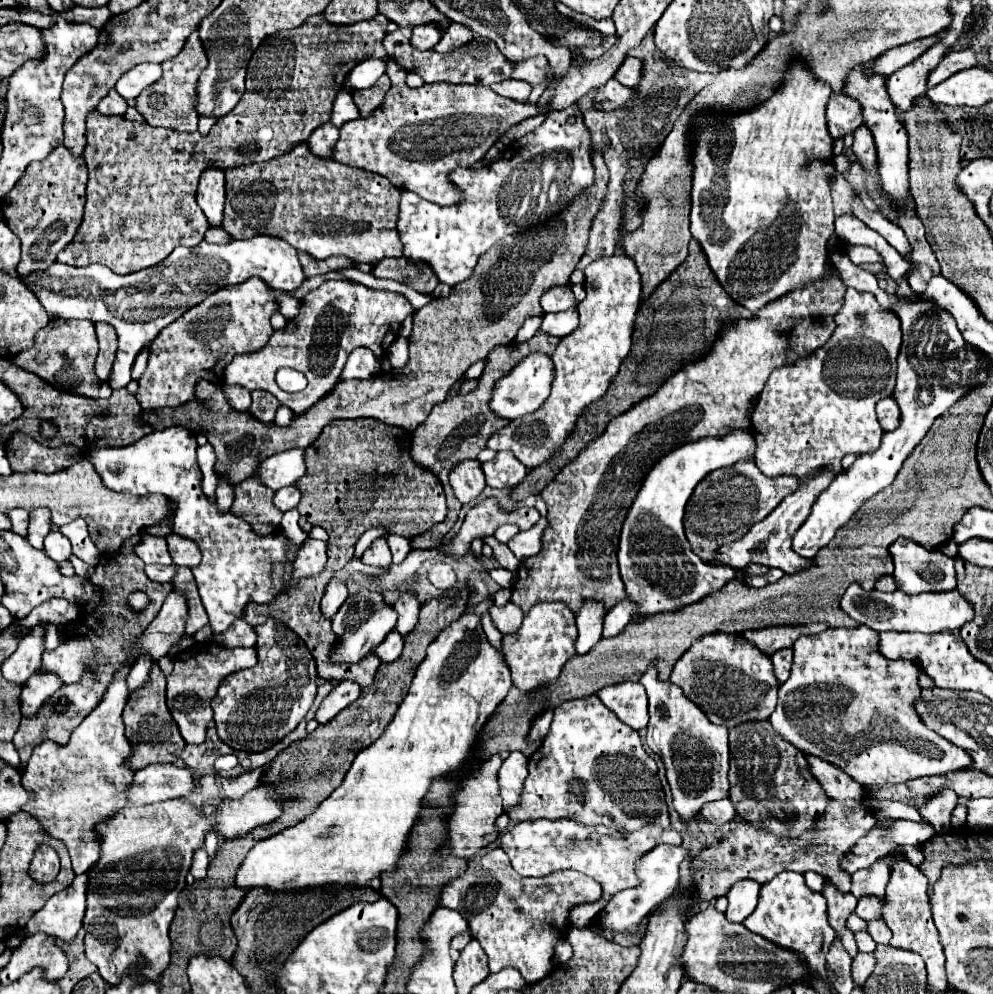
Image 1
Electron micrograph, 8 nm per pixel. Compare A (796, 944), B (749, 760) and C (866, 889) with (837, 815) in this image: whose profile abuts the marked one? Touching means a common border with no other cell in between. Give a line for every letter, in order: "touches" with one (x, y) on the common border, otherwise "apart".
A: touches (783, 871)
B: touches (780, 834)
C: touches (850, 883)

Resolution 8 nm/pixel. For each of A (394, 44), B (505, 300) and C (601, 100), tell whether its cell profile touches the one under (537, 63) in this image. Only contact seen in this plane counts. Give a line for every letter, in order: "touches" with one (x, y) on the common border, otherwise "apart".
A: touches (512, 71)
B: apart
C: apart

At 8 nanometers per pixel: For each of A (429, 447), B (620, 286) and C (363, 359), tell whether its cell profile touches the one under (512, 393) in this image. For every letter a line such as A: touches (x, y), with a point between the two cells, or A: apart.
A: touches (504, 375)
B: touches (548, 396)
C: apart

